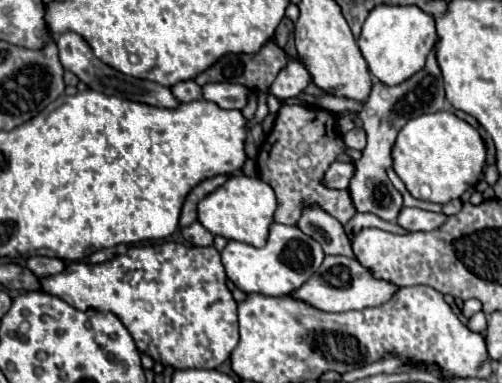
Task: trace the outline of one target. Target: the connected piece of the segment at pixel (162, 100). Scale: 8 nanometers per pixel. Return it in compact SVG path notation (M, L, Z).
M65 32L57 38L57 48L59 48L59 60L63 64L65 70L71 70L83 84L87 84L91 90L99 90L101 94L115 94L119 98L127 98L133 102L143 102L143 104L151 104L151 106L163 106L163 108L171 108L177 106L175 96L171 94L169 88L157 84L157 82L149 82L149 80L139 80L135 76L127 76L111 66L107 66L105 62L101 62L97 56L93 56L89 44L75 32Z

